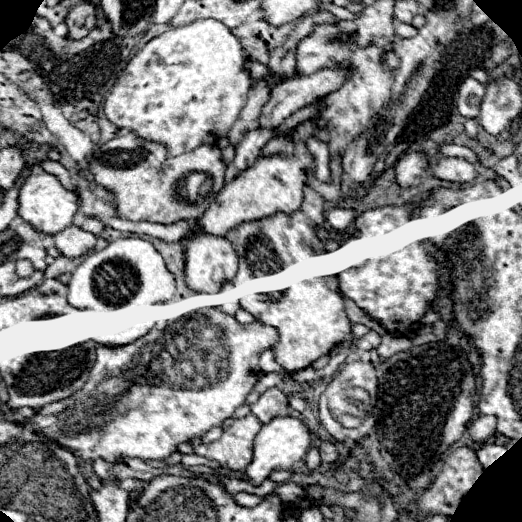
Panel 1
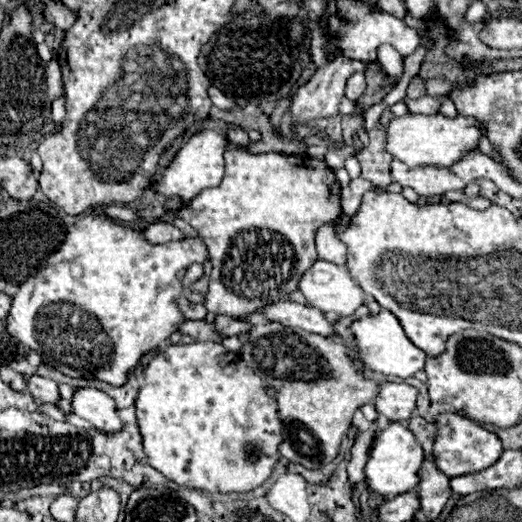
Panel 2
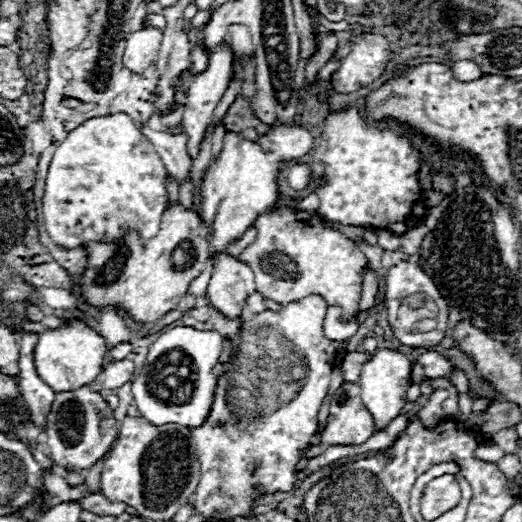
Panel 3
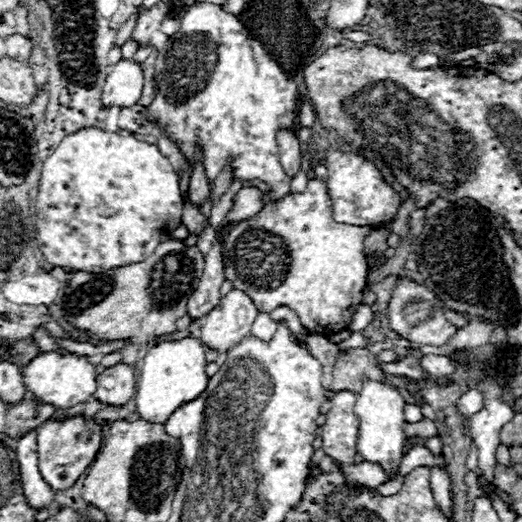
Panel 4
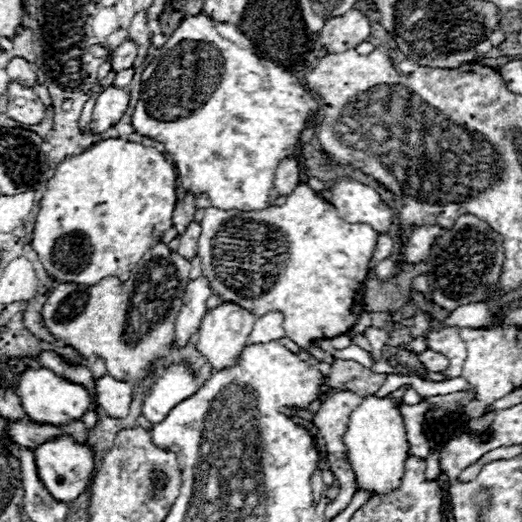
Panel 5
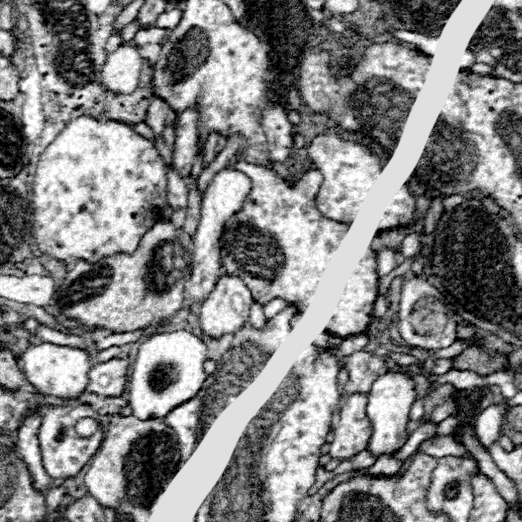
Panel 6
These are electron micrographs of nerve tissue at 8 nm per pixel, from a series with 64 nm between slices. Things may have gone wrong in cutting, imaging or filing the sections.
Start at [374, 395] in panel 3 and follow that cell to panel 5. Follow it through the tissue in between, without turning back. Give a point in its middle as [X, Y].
[379, 446]

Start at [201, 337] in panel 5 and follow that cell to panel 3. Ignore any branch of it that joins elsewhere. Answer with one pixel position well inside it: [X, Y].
[232, 281]

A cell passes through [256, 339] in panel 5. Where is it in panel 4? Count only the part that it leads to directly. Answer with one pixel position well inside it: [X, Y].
[263, 324]

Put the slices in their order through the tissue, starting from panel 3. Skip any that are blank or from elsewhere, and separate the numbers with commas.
3, 1, 6, 4, 2, 5

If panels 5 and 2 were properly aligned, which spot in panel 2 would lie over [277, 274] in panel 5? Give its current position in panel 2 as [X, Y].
[278, 237]

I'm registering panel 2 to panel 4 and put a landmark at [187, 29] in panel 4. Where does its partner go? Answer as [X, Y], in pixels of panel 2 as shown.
[30, 336]

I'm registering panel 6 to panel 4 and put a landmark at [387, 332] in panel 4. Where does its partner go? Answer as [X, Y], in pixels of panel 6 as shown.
[400, 338]

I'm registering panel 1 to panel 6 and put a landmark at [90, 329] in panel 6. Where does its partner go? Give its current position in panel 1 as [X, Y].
[91, 194]

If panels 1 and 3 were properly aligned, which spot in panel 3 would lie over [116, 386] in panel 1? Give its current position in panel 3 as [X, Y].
[224, 448]

